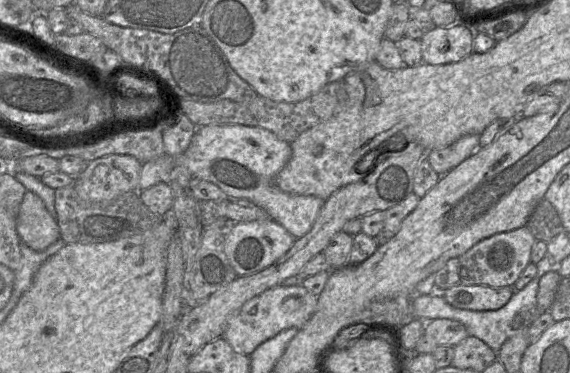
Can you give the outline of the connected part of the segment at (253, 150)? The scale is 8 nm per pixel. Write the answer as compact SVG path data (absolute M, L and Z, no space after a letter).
M206 125L206 126L203 126L203 127L197 127L196 132L192 137L188 148L181 155L179 155L179 156L170 156L168 154L163 154L162 156L160 156L156 159L153 159L151 161L148 161L147 163L144 163L142 165L142 169L141 169L141 173L140 173L138 190L148 189L148 188L160 183L160 182L168 183L169 182L169 176L170 176L172 170L176 166L186 167L187 170L189 171L191 177L199 177L199 178L202 178L206 181L209 181L209 182L217 185L223 191L223 193L226 196L233 197L233 198L238 198L238 199L247 199L247 200L251 201L252 203L256 204L257 206L263 208L270 215L272 220L274 220L274 221L278 222L279 224L281 224L286 230L288 230L297 239L297 238L303 237L305 234L307 234L310 231L310 229L312 228L312 226L313 226L313 224L314 224L314 222L315 222L322 206L325 203L325 200L323 200L319 197L316 197L316 196L312 196L312 195L304 196L304 195L292 195L292 194L289 194L289 193L285 193L285 192L281 191L274 184L274 179L275 179L276 175L287 164L290 157L291 157L290 143L278 139L272 132L270 132L270 131L264 129L264 128L250 127L250 126L244 126L244 125Z

